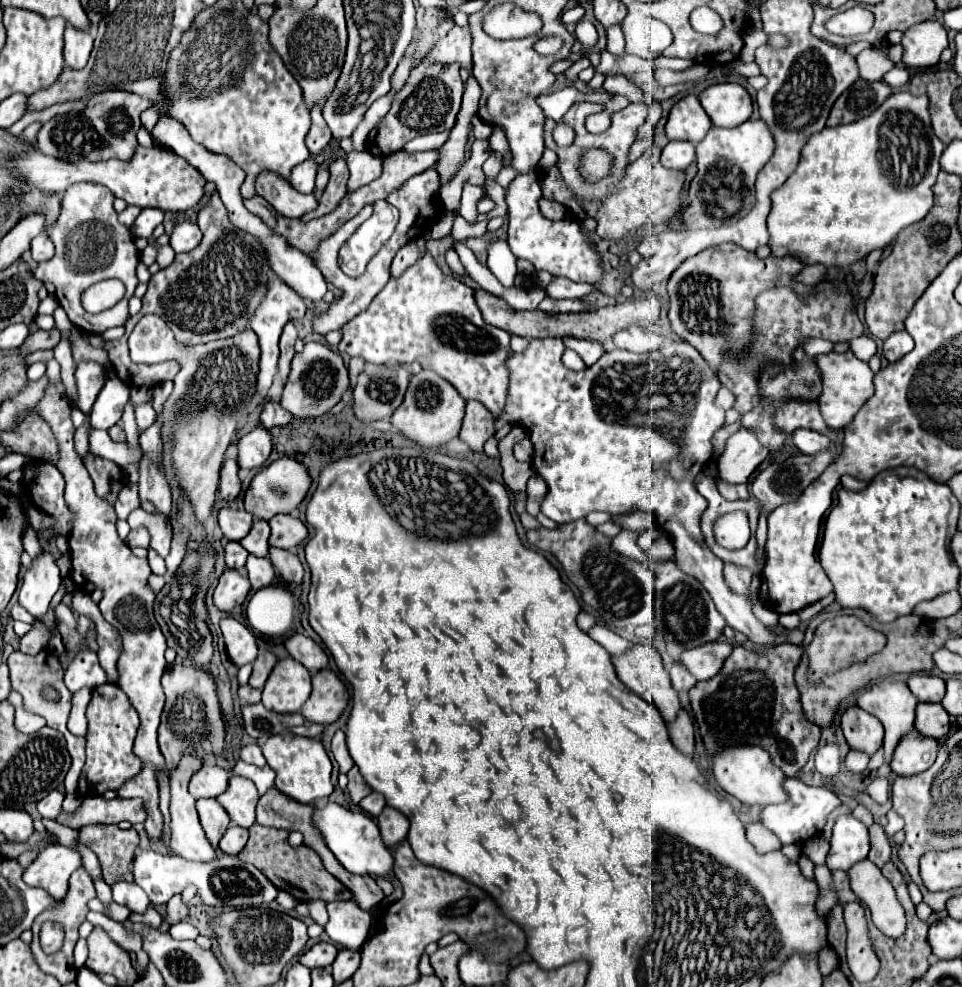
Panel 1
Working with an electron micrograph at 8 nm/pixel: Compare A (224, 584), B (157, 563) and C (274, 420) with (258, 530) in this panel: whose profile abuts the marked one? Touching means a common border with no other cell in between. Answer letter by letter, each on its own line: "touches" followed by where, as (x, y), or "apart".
A: apart
B: apart
C: apart

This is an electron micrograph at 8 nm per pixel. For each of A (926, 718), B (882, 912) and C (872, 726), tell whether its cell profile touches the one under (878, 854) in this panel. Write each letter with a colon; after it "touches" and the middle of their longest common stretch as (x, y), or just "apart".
A: apart
B: touches (874, 862)
C: apart

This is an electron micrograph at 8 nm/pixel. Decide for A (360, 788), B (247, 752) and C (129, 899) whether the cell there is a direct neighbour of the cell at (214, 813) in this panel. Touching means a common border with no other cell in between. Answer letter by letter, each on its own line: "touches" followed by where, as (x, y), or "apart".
A: apart
B: apart
C: apart

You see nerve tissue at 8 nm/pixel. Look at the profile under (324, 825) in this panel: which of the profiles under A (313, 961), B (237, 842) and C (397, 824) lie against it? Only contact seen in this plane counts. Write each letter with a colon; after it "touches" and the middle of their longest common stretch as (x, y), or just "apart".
A: apart
B: apart
C: touches (381, 836)

